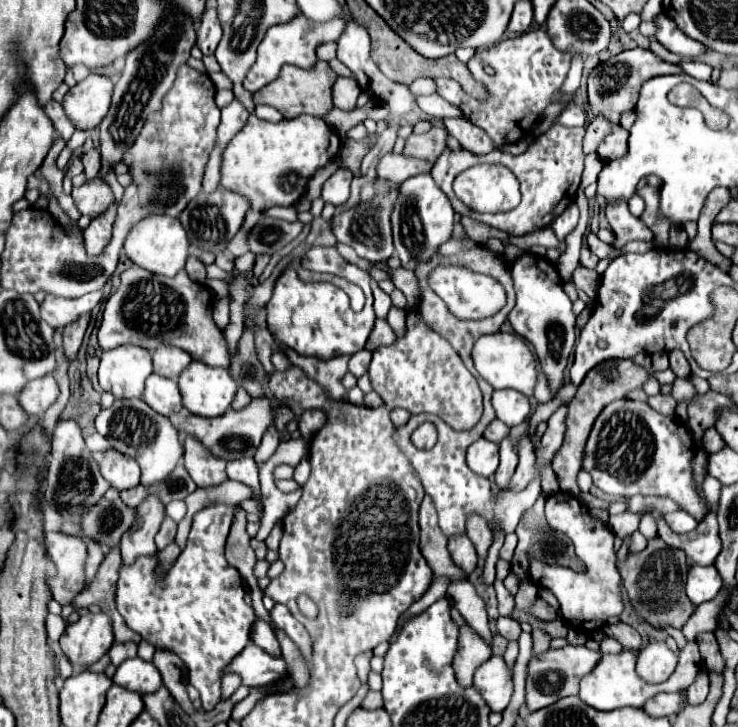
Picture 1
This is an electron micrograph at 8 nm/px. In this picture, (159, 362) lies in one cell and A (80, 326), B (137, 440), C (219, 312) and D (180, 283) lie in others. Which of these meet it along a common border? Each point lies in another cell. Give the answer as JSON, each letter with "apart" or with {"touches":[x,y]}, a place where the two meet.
{"A":"apart","B":"apart","C":"apart","D":{"touches":[175,346]}}

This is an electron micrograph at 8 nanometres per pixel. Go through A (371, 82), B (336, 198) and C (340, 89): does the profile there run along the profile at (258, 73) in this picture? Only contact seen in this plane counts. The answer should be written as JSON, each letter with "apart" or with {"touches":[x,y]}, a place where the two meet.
{"A":{"touches":[343,31]},"B":"apart","C":"apart"}

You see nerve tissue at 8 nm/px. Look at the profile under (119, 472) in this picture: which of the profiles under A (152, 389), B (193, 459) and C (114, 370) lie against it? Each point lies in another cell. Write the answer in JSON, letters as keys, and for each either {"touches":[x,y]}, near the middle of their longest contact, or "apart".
{"A":"apart","B":"apart","C":"apart"}

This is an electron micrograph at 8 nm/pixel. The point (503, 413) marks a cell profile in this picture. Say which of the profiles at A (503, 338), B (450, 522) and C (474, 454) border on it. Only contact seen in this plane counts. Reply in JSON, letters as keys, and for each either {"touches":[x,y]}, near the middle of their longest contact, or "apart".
{"A":{"touches":[515,390]},"B":{"touches":[491,404]},"C":"apart"}

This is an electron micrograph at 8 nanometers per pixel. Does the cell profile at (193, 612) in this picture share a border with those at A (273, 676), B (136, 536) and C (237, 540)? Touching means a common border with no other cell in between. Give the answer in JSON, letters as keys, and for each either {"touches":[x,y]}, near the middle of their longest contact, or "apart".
{"A":{"touches":[234,657]},"B":{"touches":[138,557]},"C":{"touches":[225,557]}}

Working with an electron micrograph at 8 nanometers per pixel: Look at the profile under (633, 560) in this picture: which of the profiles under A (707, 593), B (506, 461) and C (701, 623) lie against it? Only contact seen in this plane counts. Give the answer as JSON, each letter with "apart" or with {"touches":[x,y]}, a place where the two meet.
{"A":{"touches":[685,589]},"B":"apart","C":{"touches":[688,618]}}

